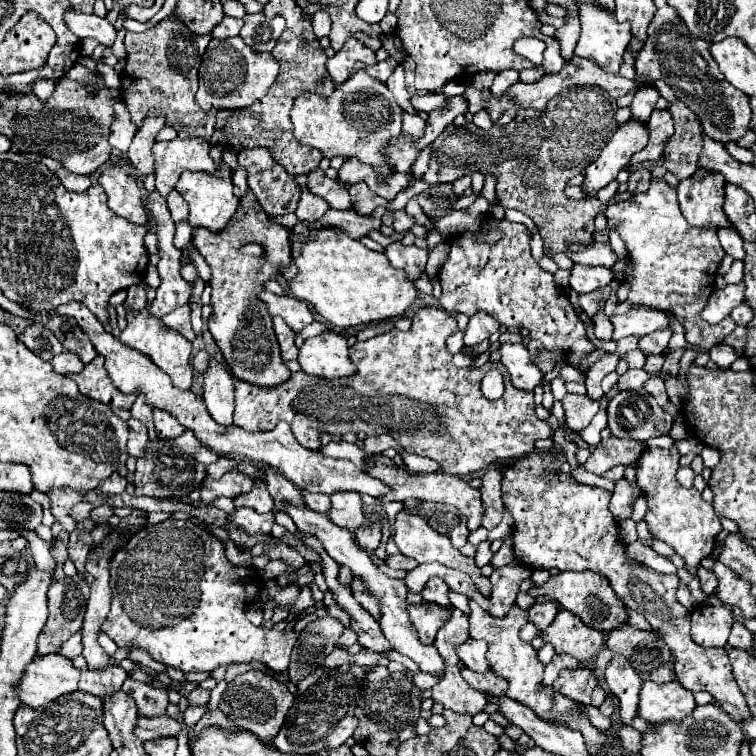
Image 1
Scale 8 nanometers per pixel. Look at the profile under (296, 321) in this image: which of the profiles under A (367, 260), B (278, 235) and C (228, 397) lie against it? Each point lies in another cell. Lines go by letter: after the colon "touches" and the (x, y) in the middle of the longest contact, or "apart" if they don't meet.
A: touches (304, 302)
B: touches (263, 303)
C: apart

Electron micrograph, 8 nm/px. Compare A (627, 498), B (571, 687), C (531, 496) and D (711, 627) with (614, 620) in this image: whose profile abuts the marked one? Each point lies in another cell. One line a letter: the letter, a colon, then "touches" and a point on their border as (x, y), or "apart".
A: apart
B: apart
C: touches (604, 576)
D: apart

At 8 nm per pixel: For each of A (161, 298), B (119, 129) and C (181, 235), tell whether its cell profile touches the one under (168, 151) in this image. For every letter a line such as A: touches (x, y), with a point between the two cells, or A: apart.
A: touches (160, 193)
B: apart
C: apart

